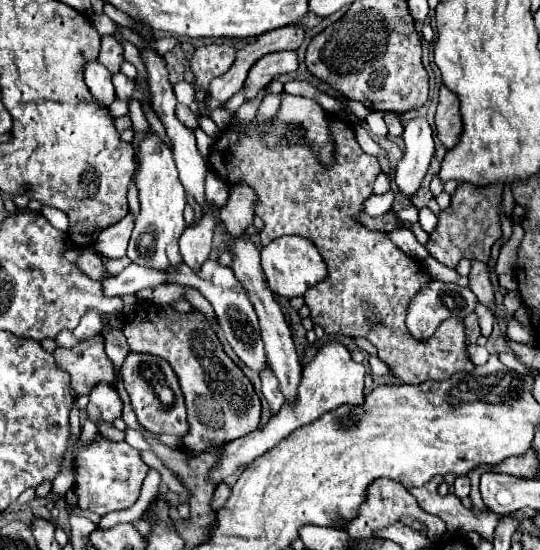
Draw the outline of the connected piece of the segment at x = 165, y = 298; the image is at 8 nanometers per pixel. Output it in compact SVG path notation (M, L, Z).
M159 285L155 289L155 303L157 305L171 305L179 299L183 299L185 293L185 285L175 285L173 289L167 289L167 285Z

